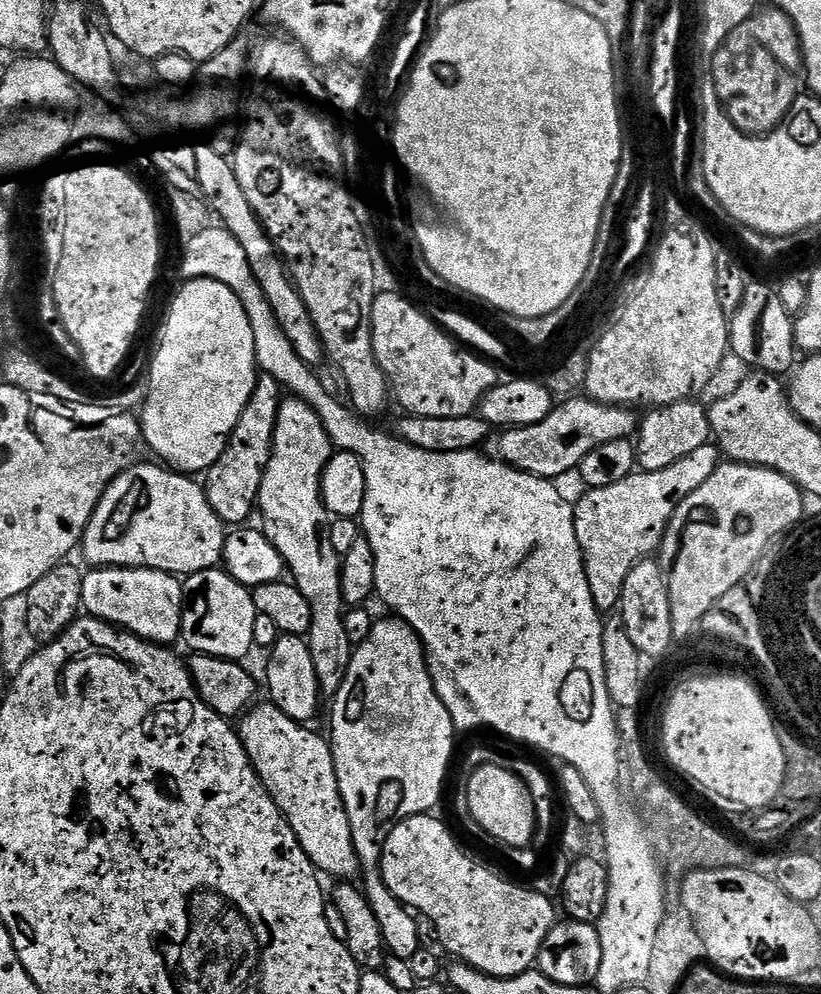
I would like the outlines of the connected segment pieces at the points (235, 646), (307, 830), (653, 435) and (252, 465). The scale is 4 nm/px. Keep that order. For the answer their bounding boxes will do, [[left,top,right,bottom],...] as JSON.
[[180,567,257,661],[238,702,361,882],[634,398,713,471],[202,375,282,525]]

